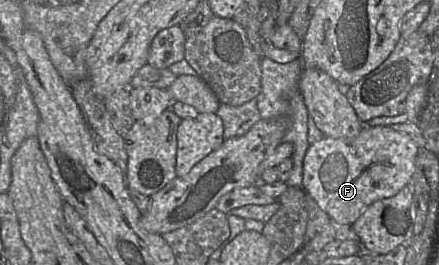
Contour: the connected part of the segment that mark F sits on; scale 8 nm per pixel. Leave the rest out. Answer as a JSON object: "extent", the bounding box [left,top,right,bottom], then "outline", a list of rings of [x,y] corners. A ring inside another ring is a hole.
{"extent":[302,125,420,224],"outline":[[[364,125],[355,137],[324,137],[307,150],[302,188],[333,221],[353,224],[372,203],[395,196],[411,182],[420,150],[407,134],[390,126]]]}

